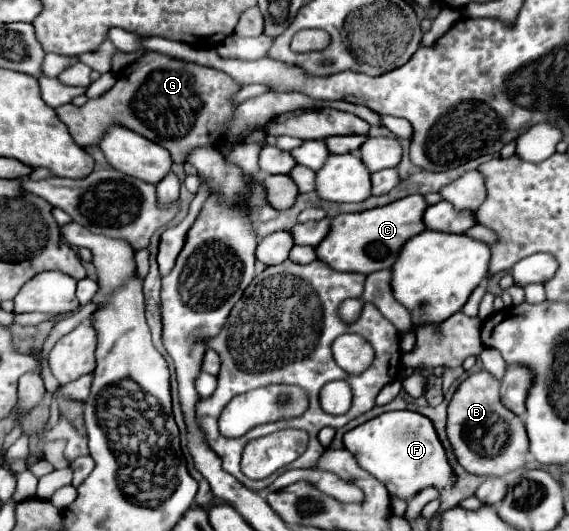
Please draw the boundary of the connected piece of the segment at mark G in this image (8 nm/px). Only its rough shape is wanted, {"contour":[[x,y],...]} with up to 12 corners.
{"contour":[[163,53],[83,107],[55,109],[79,147],[111,125],[185,163],[223,141],[241,89]]}

